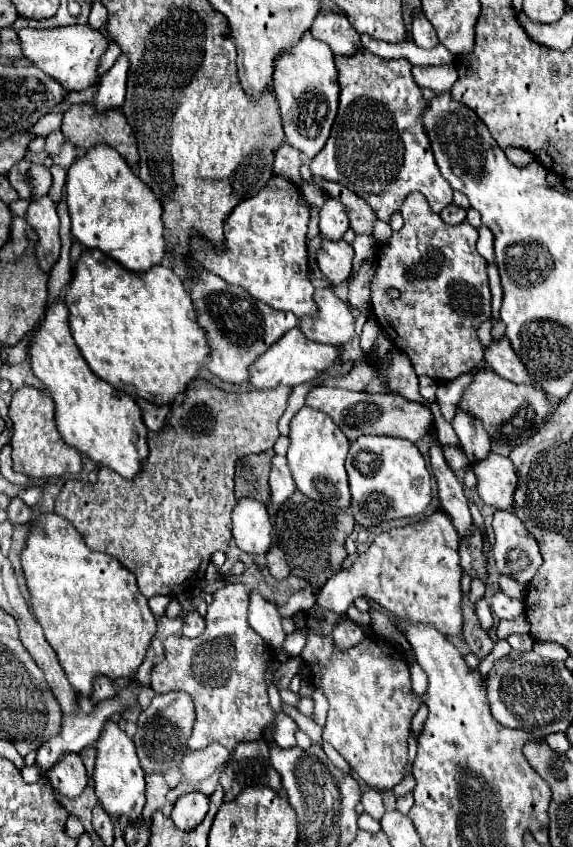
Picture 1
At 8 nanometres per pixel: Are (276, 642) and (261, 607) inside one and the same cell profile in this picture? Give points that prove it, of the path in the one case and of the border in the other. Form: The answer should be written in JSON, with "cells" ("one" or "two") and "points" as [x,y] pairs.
{"cells":"one","points":[[274,633]]}

